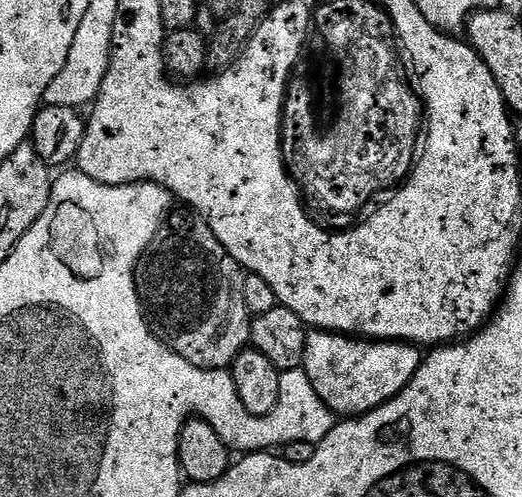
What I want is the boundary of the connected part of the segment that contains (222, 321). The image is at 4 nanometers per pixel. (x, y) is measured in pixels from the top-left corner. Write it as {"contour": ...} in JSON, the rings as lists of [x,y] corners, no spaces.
{"contour":[[[188,208],[170,213],[159,232],[145,250],[135,271],[137,295],[145,308],[145,316],[153,333],[170,346],[183,360],[204,370],[229,370],[242,350],[250,345],[251,315],[243,301],[243,280],[247,271],[235,261],[231,252],[219,244],[219,236],[211,232],[209,223]]]}

